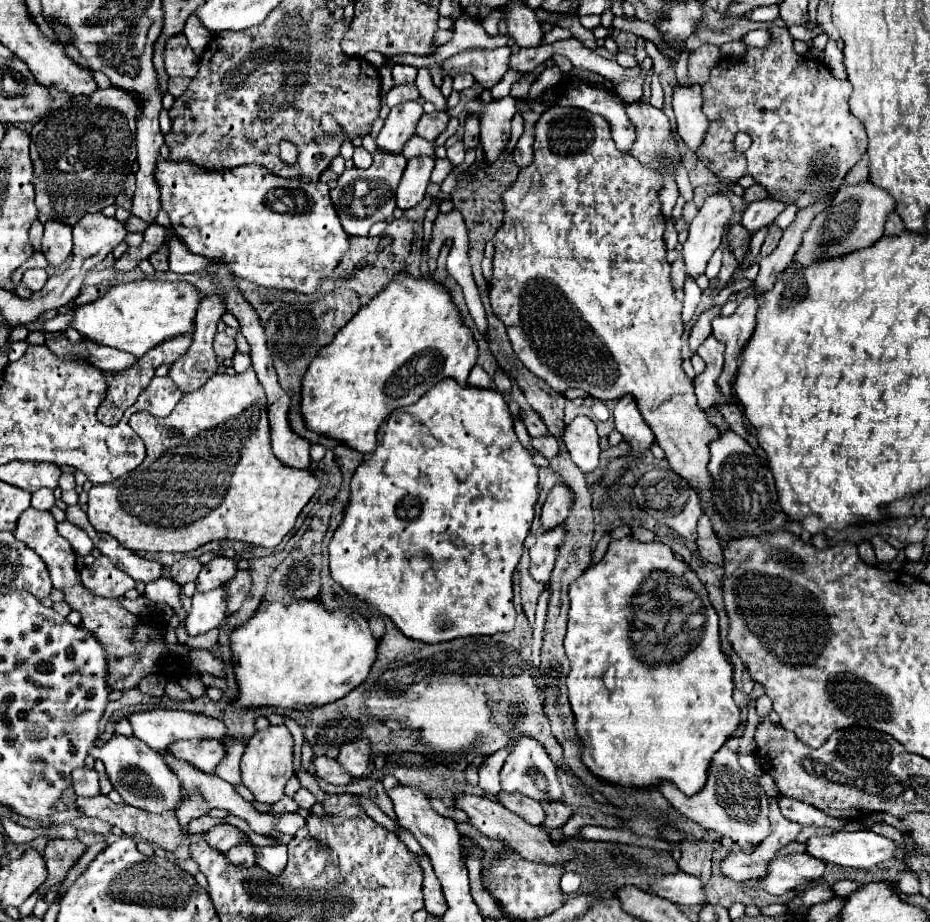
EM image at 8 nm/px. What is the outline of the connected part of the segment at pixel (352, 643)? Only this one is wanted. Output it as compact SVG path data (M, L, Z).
M294 600L292 604L270 602L256 610L256 614L236 628L230 636L232 664L238 682L236 708L260 708L260 706L276 706L276 708L316 708L328 702L336 702L344 698L350 690L354 690L368 676L374 660L376 660L376 644L378 640L372 636L366 618L362 618L356 610L342 608L336 612L328 612L318 600Z

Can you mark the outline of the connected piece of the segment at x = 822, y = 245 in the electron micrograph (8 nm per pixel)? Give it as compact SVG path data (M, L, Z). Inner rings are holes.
M864 182L858 186L844 184L844 188L836 192L836 198L832 200L830 208L820 212L812 220L808 232L804 232L800 248L794 254L794 262L804 268L814 264L816 260L820 262L820 260L842 258L856 250L868 248L868 244L876 244L876 240L884 236L884 222L890 212L892 212L892 196L872 186L872 182Z

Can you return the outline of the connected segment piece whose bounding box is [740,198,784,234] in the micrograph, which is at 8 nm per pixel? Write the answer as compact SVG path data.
M758 200L748 204L748 208L742 214L740 224L744 224L744 228L750 234L756 234L760 228L768 226L780 212L784 210L784 204L776 204L774 200Z

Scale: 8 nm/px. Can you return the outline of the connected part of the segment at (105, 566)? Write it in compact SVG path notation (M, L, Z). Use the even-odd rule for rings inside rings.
M98 556L90 566L84 566L80 570L80 578L86 590L102 598L120 598L126 590L136 586L136 582L108 556Z

